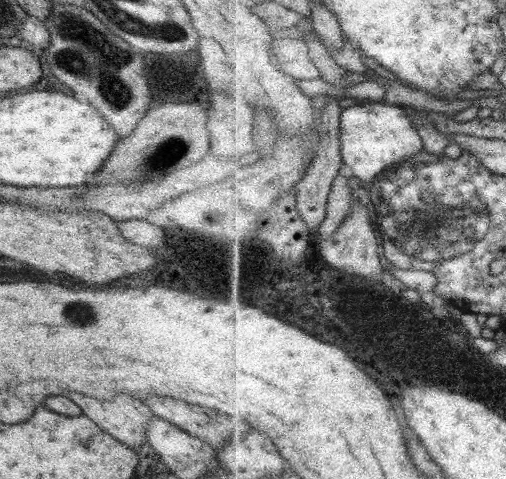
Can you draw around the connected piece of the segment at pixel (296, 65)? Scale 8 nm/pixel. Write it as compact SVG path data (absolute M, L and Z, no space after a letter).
M279 39L274 44L284 69L297 79L318 79L321 70L311 58L311 48L300 39Z

